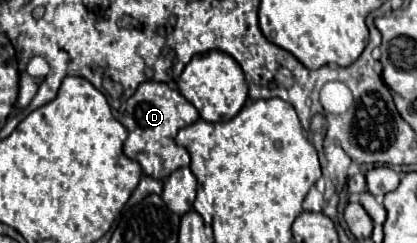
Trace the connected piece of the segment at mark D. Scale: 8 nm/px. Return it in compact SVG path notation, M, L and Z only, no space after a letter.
M154 80L142 82L138 90L118 108L118 120L128 130L128 138L124 142L124 154L136 160L142 166L144 174L156 180L164 180L174 170L190 164L190 154L184 146L176 144L176 134L178 130L190 126L198 118L200 118L198 110L190 102L186 102L186 98L182 98L178 90L172 90L168 88L168 84Z

